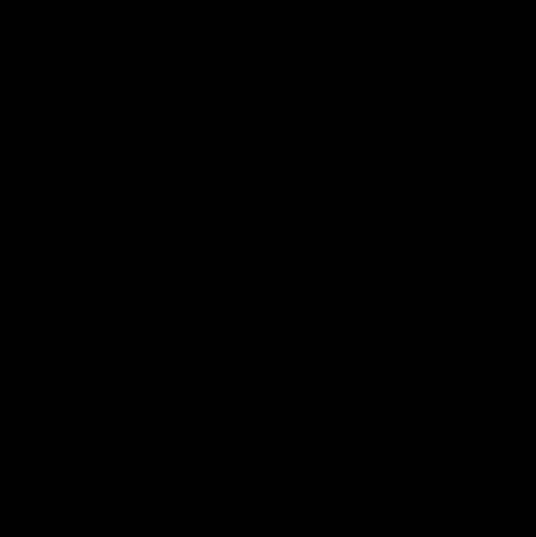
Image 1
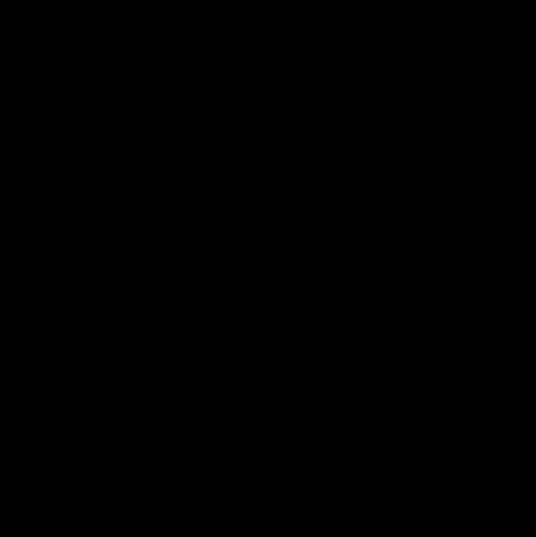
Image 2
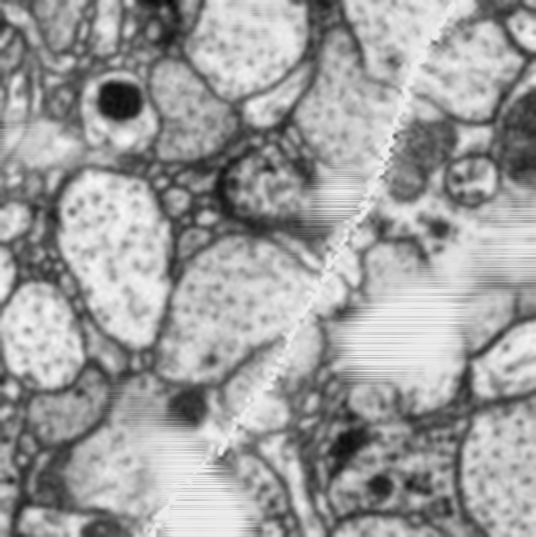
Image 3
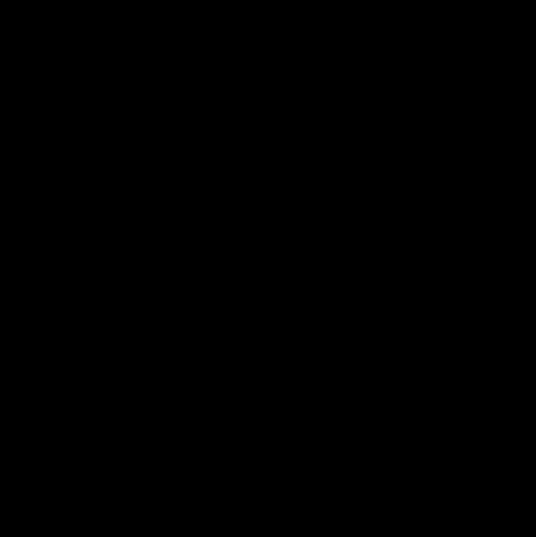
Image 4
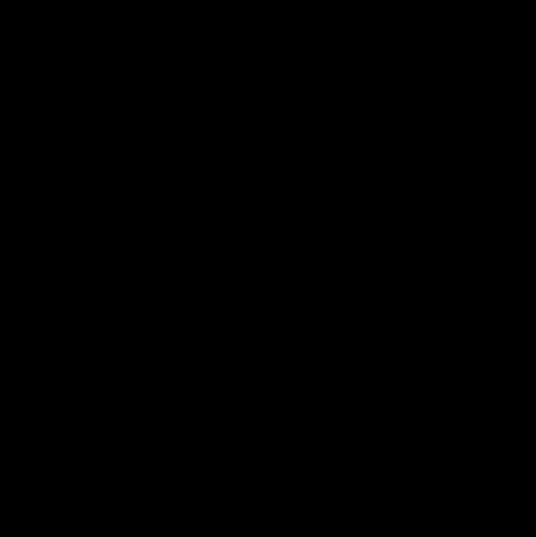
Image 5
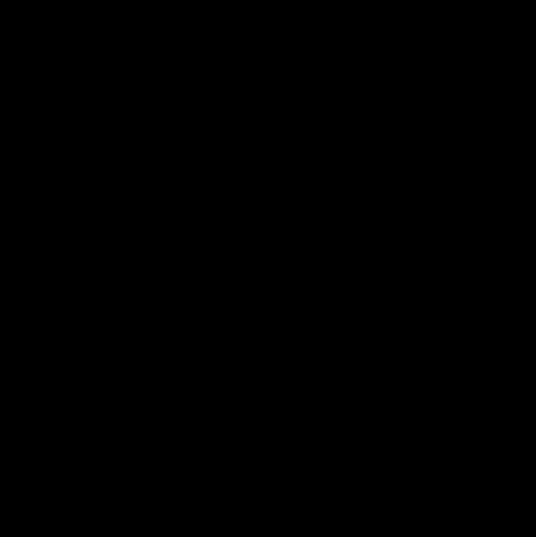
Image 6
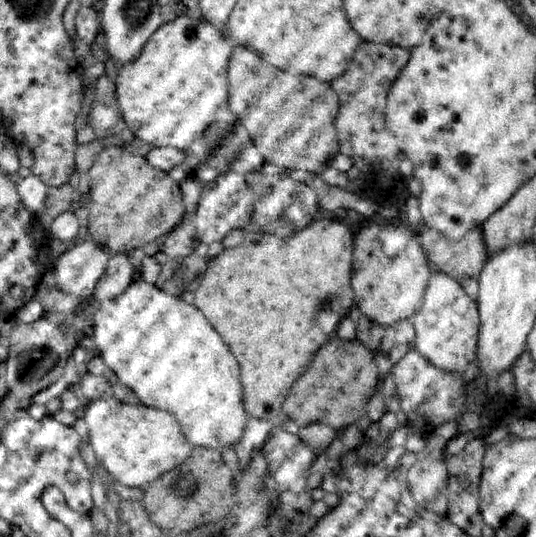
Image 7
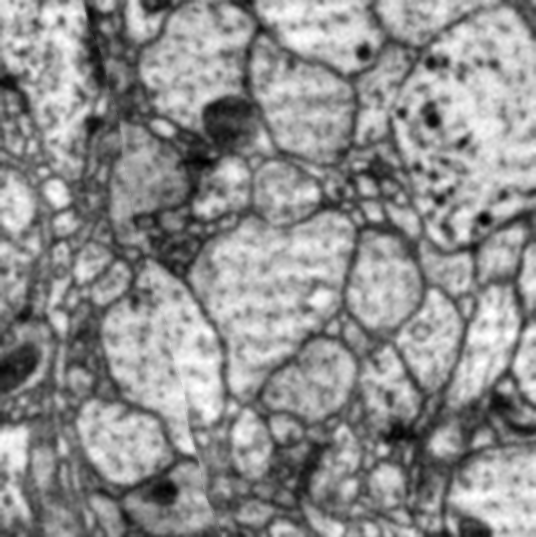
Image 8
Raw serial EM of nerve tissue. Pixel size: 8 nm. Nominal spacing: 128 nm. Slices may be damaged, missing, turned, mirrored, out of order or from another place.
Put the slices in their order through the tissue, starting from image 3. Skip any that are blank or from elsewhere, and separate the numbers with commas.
3, 7, 8

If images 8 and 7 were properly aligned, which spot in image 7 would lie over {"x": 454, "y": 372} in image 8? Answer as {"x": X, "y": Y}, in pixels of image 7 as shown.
{"x": 472, "y": 366}

